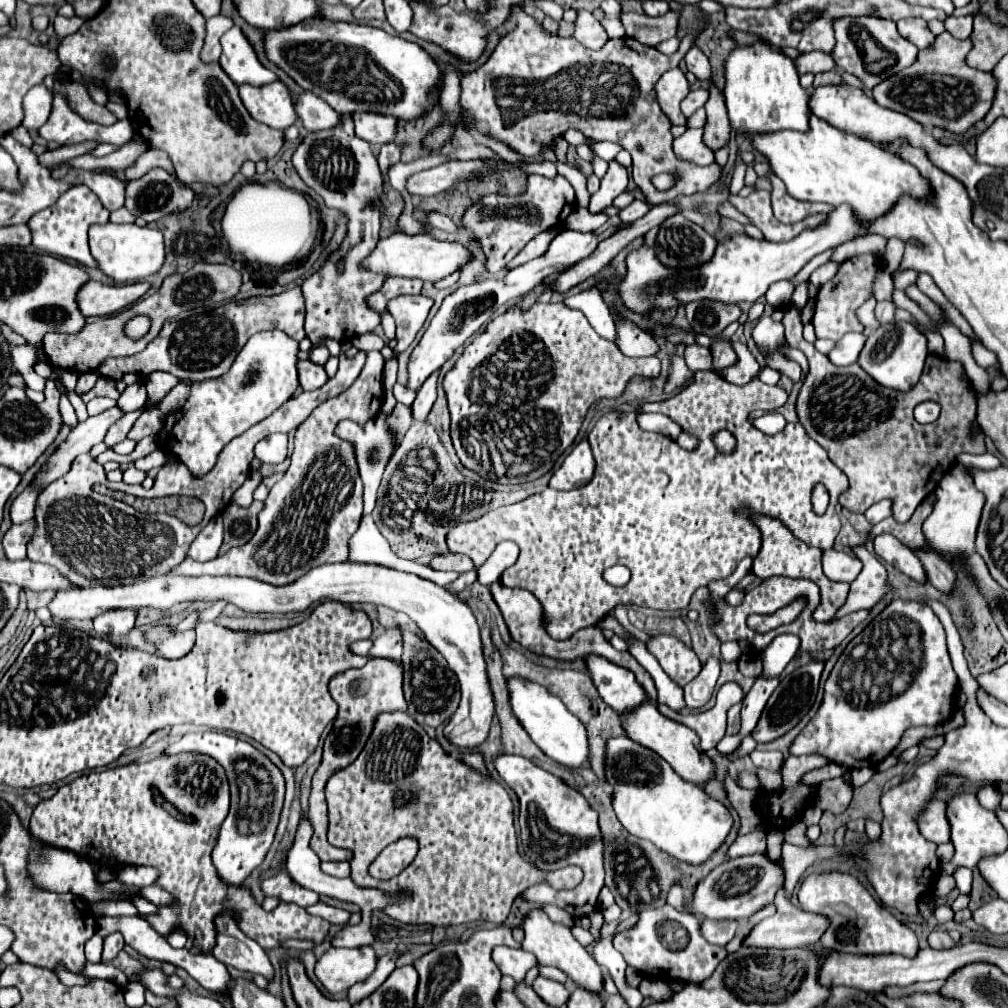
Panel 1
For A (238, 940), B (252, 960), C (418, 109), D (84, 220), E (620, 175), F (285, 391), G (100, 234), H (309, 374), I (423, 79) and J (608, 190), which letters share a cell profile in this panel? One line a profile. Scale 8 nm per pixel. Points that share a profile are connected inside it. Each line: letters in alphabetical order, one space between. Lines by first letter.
A B
C I
D
E J
F
G
H

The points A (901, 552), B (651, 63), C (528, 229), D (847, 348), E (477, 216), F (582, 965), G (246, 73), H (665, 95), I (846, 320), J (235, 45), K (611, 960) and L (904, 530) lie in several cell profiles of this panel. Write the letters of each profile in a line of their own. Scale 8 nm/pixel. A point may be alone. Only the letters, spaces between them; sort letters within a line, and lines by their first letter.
A
B
C E
D
F
G J
H
I
K
L

